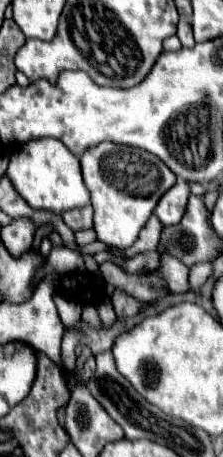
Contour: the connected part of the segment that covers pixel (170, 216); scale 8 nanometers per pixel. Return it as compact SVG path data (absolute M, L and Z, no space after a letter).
M177 181L177 185L173 185L159 201L155 215L159 217L159 221L167 227L167 225L175 225L181 221L185 209L187 209L187 201L191 197L189 185L185 181Z

